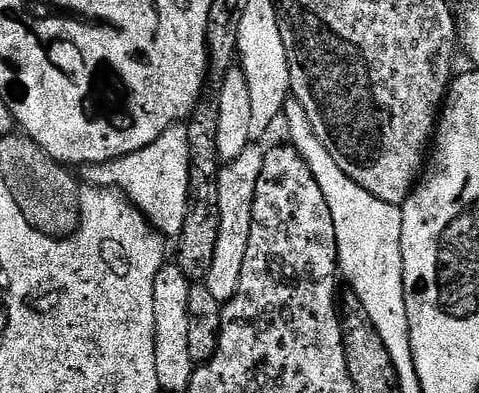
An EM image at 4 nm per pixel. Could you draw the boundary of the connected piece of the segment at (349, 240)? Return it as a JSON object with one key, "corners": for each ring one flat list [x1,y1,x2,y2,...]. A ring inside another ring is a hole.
{"corners":[[311,157,307,166,311,169,315,182,320,187,322,200,327,200,327,213,331,216,329,225,335,230,335,249,340,257,343,257,343,265,350,277,354,296,359,305,363,304,364,311,362,312,366,320,370,321,376,329,385,330,385,333,385,327,388,325,386,336,389,338,392,358,400,366,410,366,411,343,407,339,407,312,403,298,403,259,400,255,401,223,403,222,400,206,385,203,372,193,365,191,365,187,349,179,349,175,345,175,345,171,341,171,341,167,337,167,335,161,323,161,323,157]]}

